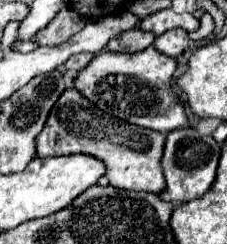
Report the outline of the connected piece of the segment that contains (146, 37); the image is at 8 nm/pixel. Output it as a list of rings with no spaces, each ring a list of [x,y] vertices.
[[[134,28],[134,30],[128,30],[128,32],[112,38],[108,42],[106,50],[110,50],[110,52],[140,52],[140,50],[152,46],[154,38],[156,38],[154,34],[144,32],[140,28]]]

